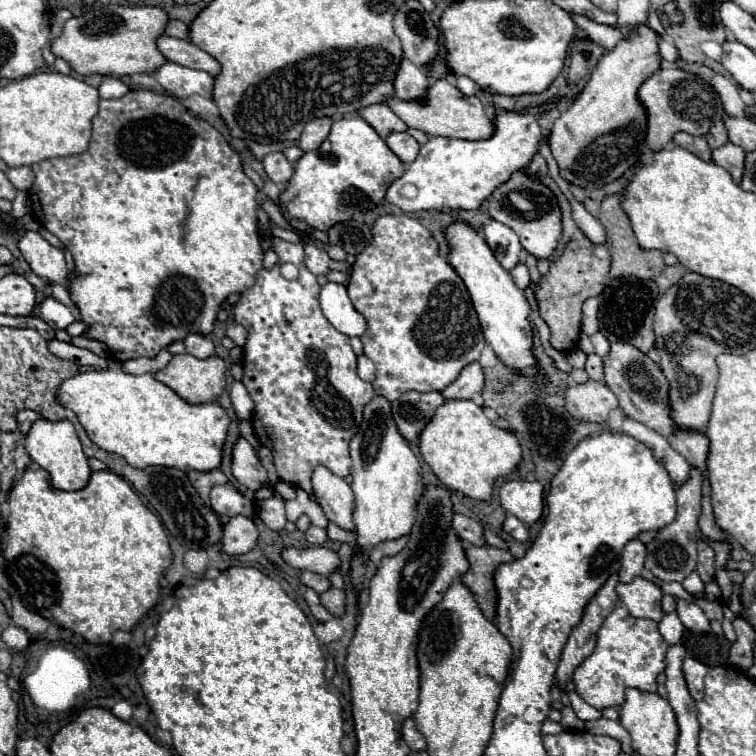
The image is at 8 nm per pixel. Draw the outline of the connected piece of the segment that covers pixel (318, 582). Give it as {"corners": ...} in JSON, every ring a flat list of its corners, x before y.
{"corners":[[302,571,302,583,304,583,306,587,314,589,318,595,324,593,324,591,328,591,328,589,332,587,330,581,328,581,328,577,322,577,322,575,312,573,312,571]]}

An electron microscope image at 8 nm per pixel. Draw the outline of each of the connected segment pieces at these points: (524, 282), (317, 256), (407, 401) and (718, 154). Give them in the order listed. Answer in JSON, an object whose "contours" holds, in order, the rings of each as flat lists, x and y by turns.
{"contours":[[[518,263,518,265,510,271,510,275,514,277,514,283,516,283,522,291,530,285,530,275,528,275,528,269,526,269,524,263]],[[304,243,304,251,306,251,306,267,314,275,320,275,320,273,328,275,328,271,348,271,346,261,332,261,328,253,318,249,314,243]],[[408,391,408,393,404,393,398,401,392,403,392,415,396,419,396,425,400,427,400,433,412,445,416,445,422,429,430,423,434,411,444,401,446,399,438,391,432,391,432,393]],[[726,143,724,147,718,147,712,151,714,163,724,167,732,179,736,183,742,181,742,173,744,173,744,159,746,159,746,151,734,143]]]}

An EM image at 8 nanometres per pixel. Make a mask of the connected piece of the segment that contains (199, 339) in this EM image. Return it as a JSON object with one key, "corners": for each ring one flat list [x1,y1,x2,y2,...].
{"corners":[[188,335,184,337,184,345,186,345,186,351,198,359,206,359,214,355,214,345,204,335]]}

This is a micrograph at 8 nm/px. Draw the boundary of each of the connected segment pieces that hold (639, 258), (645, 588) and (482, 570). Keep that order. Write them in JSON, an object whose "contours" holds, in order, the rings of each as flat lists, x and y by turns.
{"contours":[[[616,193,616,195,608,195,604,197,602,201,602,207,600,207,600,221,602,225,606,227,606,245,610,249,610,255,612,255,612,269,610,269,610,275,612,277,638,277,638,279,656,279,656,275,660,275,660,271,664,269,664,255,662,251,646,251,638,245,636,241,636,235,632,231,632,225,630,225,630,219,628,215,624,213,622,209,622,199,624,195]],[[636,577,630,583,618,583,616,591,632,617,644,617,652,621,660,621,664,617,662,611,664,591,654,581]],[[490,545,468,547,466,557,470,561,470,569,462,577,462,583,466,587,470,587,470,591,476,595,486,619,494,621,496,619,496,603,498,603,496,585,494,585,494,571,502,563,514,561,514,557,510,551,490,547]]]}

